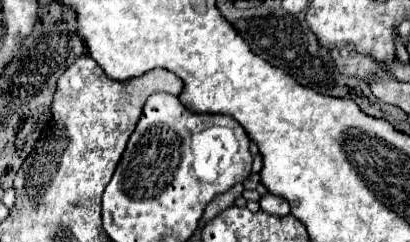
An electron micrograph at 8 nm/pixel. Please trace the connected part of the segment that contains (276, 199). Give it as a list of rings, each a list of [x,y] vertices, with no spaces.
[[[267,192],[261,196],[259,204],[261,204],[261,210],[265,210],[269,214],[275,214],[275,216],[287,216],[289,214],[289,204],[281,196]]]

